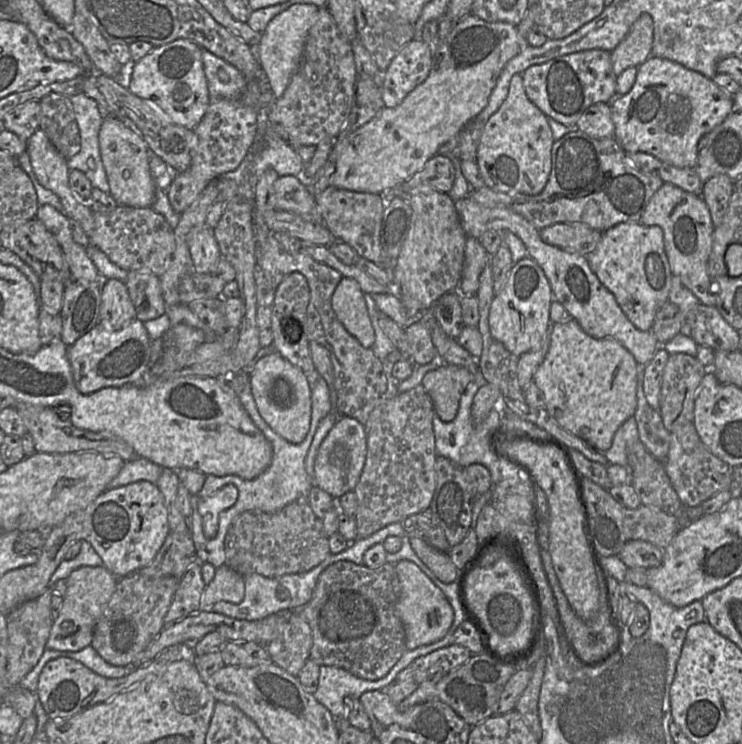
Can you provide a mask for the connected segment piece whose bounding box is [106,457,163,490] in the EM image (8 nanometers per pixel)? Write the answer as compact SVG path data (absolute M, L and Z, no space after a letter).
M137 457L132 461L126 461L119 474L108 484L106 490L126 486L139 481L148 481L156 484L161 476L163 468L159 465Z

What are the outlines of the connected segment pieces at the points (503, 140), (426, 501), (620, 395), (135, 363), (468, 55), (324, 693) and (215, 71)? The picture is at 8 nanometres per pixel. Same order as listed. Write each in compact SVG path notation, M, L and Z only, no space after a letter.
M522 74L513 75L506 99L487 120L480 138L477 164L483 181L491 189L509 194L537 195L541 193L551 172L554 141L547 116L526 95Z
M422 385L382 400L372 410L364 425L367 455L364 468L354 493L357 498L355 513L356 540L367 538L392 523L400 523L407 517L429 508L436 488L435 436L433 431L433 402Z
M575 319L551 326L549 348L533 375L542 391L545 409L567 432L604 453L618 428L637 407L637 362L614 338L596 339L586 334Z
M137 318L116 331L98 323L68 347L67 356L76 388L82 394L91 394L105 387L132 384L149 372L150 346L145 322Z
M470 13L453 25L450 33L433 55L433 65L426 80L412 90L396 107L383 107L365 125L334 141L332 152L336 170L330 185L337 188L384 195L421 171L440 147L458 135L488 104L490 95L506 63L522 49L517 27L506 22L487 22Z
M404 535L402 537L402 546L398 552L394 554L389 554L386 552L387 563L396 564L402 560L408 560L410 562L413 562L415 565L417 565L428 576L428 578L435 584L435 586L442 591L442 593L444 594L444 596L446 597L446 599L448 600L449 604L453 609L453 612L454 612L453 623L449 628L447 634L442 639L428 645L419 646L413 650L406 650L406 652L401 656L401 658L391 668L391 670L384 677L378 680L365 680L362 678L358 678L353 674L349 673L348 671L342 668L334 667L334 666L324 666L324 665L320 666L318 687L316 692L313 693L313 696L320 704L322 704L324 707L326 707L330 711L330 713L335 719L338 717L346 717L347 707L344 705L345 697L359 699L359 697L364 692L371 691L371 690L382 690L396 677L396 675L401 670L408 667L418 657L427 655L437 649L444 648L453 644L453 634L457 629L457 627L464 621L464 615L462 613L462 610L460 608L460 605L457 599L456 581L449 584L444 584L441 581L439 581L434 576L434 574L426 567L426 565L417 557L417 555L415 554L415 552L411 547L410 540L407 535Z
M202 49L202 62L210 102L242 95L247 81L237 68L206 49Z

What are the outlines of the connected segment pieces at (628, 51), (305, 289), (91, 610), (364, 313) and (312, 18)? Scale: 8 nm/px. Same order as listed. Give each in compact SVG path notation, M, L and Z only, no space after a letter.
M648 13L633 23L628 35L611 51L611 63L618 76L625 69L638 67L651 56L654 26Z
M292 272L284 277L275 289L275 298L271 316L273 345L291 364L300 368L305 374L316 369L309 350L306 335L307 306L310 300L310 290L306 278L299 272Z
M83 566L71 572L58 618L53 621L46 648L77 652L91 646L94 628L116 590L118 579L105 566Z
M343 277L332 298L332 309L345 329L365 348L372 348L375 332L368 314L364 292L358 283Z
M294 4L277 14L262 32L255 53L274 97L280 98L301 62L306 38L318 19L319 7L313 4Z

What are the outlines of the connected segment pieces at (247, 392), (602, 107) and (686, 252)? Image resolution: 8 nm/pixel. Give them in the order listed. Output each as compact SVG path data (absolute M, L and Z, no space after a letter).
M319 377L312 390L312 414L308 434L303 440L303 442L301 442L300 444L292 444L287 442L277 433L275 433L272 430L272 428L260 416L252 394L250 381L248 381L248 383L245 385L243 391L238 395L238 397L254 424L263 432L265 437L271 442L273 448L273 457L270 466L262 474L260 474L253 480L244 480L236 475L226 475L222 477L206 475L206 479L202 489L196 494L198 498L203 498L205 499L205 501L207 501L226 485L234 485L238 490L238 498L236 503L232 507L219 513L219 528L217 535L213 539L206 539L206 551L204 551L203 548L198 549L196 542L194 542L198 562L201 564L210 563L216 569L223 565L226 565L224 541L229 526L238 515L245 511L251 510L262 511L266 513L274 513L285 507L287 504L295 501L308 502L308 496L313 487L313 480L310 479L306 472L305 459L320 420L333 410L330 399L329 387L325 380Z
M599 102L588 107L576 122L575 128L595 138L613 137L615 127L610 104Z
M663 183L650 198L640 218L640 223L644 226L656 225L663 230L664 250L671 273L681 280L700 303L716 306L717 296L713 293L713 282L707 272L714 226L703 198L673 184Z

